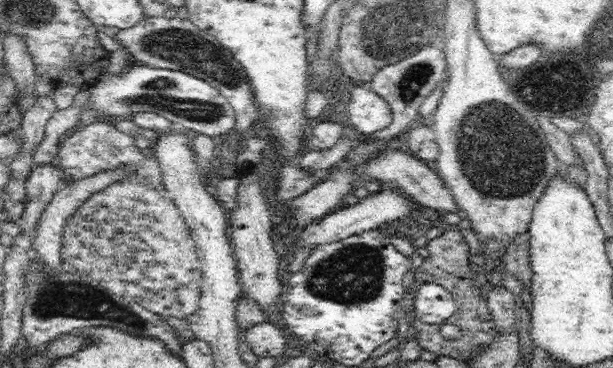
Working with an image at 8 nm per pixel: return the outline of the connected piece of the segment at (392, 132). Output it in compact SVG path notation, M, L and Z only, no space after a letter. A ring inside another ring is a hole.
M439 38L434 39L429 46L423 47L417 53L409 55L399 63L387 65L375 73L367 86L387 102L393 114L391 123L382 129L379 136L398 137L400 131L409 130L409 123L417 117L424 99L429 97L431 92L445 79L446 59L443 46Z

